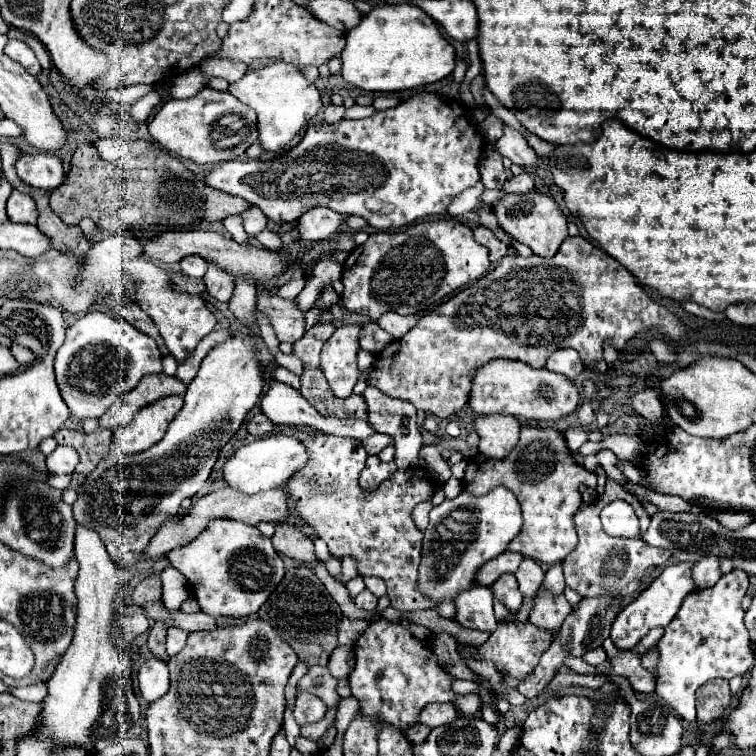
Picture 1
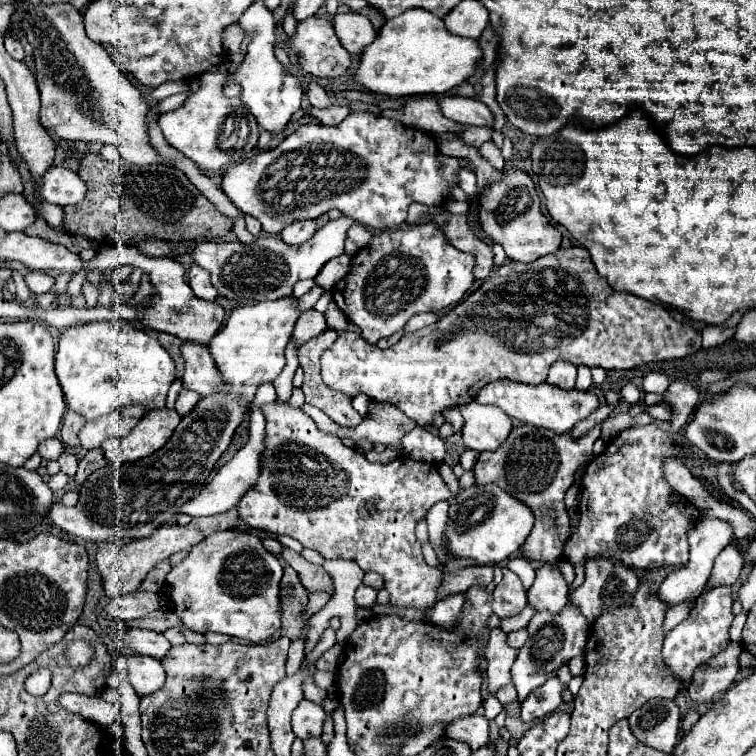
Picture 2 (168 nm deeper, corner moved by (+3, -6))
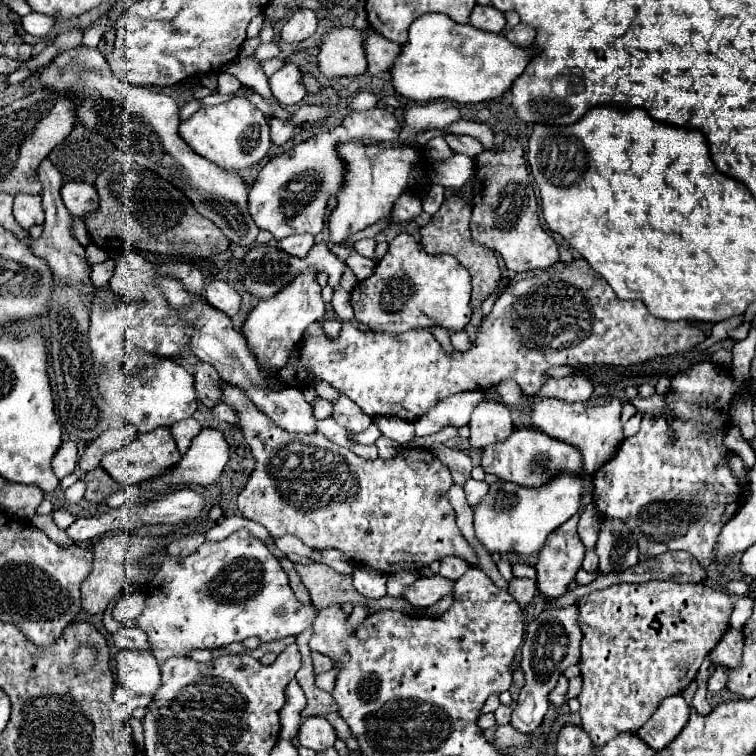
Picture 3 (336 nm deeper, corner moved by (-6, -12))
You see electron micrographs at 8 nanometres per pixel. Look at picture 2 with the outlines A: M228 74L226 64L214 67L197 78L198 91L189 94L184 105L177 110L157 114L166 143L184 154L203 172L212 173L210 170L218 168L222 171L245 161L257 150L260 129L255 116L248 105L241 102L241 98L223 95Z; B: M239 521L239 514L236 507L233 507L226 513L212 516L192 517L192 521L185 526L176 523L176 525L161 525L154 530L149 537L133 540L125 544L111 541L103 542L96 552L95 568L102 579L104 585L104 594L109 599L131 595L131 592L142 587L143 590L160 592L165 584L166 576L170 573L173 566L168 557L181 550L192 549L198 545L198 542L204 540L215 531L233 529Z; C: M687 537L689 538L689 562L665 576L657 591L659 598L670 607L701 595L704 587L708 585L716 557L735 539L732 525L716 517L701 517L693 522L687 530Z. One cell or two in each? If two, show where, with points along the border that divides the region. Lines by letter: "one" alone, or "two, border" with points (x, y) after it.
A: one
B: two, border (167, 559), (164, 558), (153, 567), (141, 581), (141, 586)
C: one

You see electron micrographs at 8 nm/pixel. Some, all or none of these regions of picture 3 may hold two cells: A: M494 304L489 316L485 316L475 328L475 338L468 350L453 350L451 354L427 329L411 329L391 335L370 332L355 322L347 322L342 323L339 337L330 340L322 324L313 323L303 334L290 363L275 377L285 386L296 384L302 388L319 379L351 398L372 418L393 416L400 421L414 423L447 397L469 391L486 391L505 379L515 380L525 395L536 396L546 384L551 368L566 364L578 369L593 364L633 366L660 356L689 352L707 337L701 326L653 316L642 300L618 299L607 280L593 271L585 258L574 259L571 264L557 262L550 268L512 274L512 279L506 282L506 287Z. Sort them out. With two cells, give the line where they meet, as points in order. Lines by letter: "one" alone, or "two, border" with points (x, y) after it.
A: one

